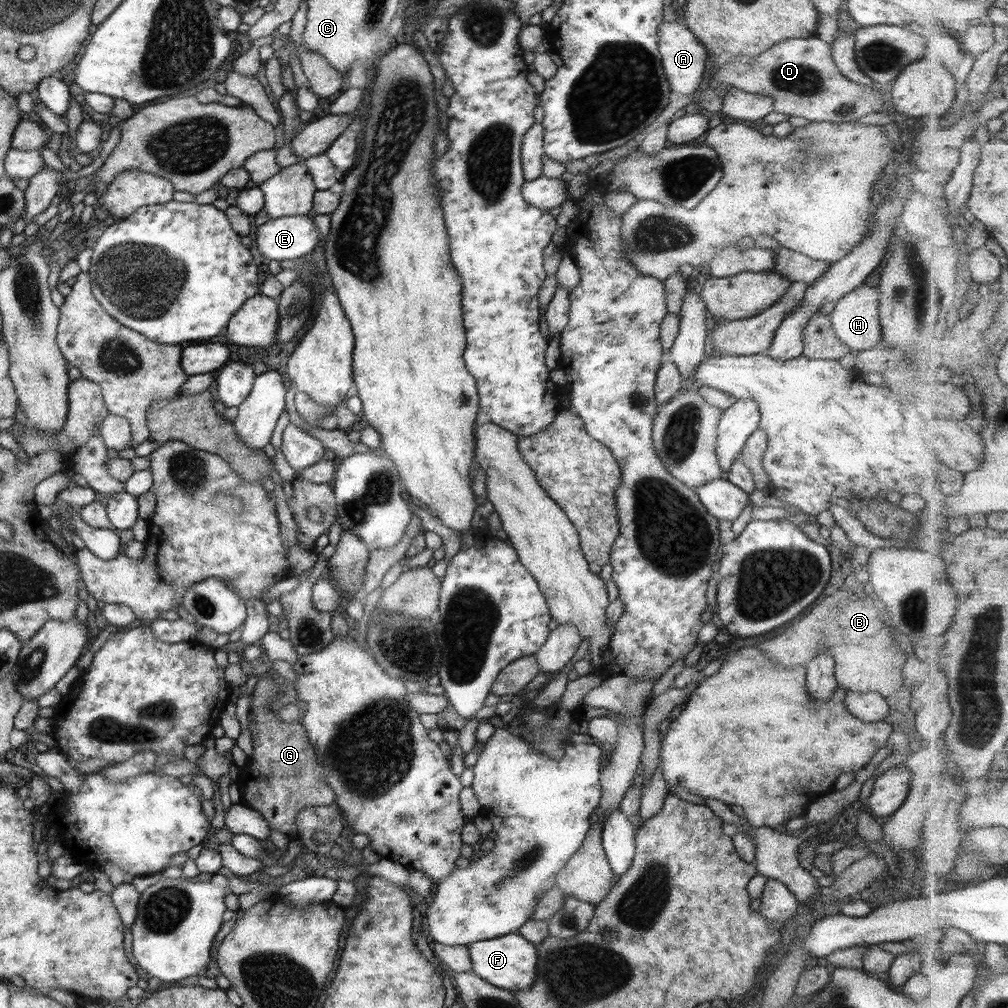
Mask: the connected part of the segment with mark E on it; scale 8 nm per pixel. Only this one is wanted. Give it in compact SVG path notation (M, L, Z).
M288 216L268 220L256 230L260 254L285 263L309 255L320 244L320 233L309 216Z

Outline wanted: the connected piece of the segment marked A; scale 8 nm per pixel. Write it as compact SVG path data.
M663 20L658 29L658 48L669 89L676 92L678 96L696 94L700 83L704 81L704 68L708 53L694 33L680 22Z

